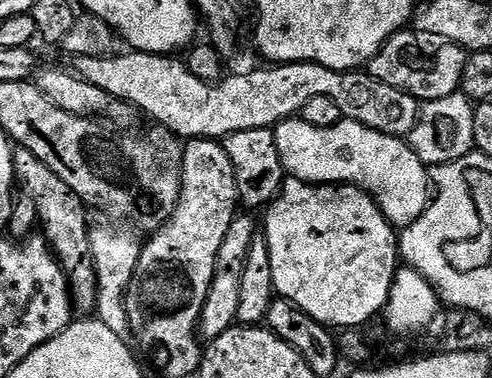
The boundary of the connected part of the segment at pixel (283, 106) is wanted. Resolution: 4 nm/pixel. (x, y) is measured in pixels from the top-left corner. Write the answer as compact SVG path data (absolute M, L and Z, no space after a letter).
M126 51L120 57L116 55L79 55L74 58L75 66L73 66L74 72L78 76L82 77L84 81L93 83L93 87L101 87L101 91L105 91L108 97L116 101L125 101L128 105L139 109L143 113L148 113L152 117L156 126L168 129L171 133L174 133L176 137L180 139L194 139L196 137L210 137L212 139L222 139L231 133L237 131L253 131L254 129L270 129L272 127L278 127L282 121L292 120L296 115L302 114L305 103L309 103L309 99L317 99L317 95L325 95L329 99L333 99L333 103L337 103L337 107L341 107L344 118L348 121L356 121L361 123L365 127L373 127L373 131L381 131L385 135L393 135L394 137L406 138L413 131L413 127L417 123L419 118L419 111L421 103L413 95L409 95L405 91L401 91L397 87L389 87L389 83L381 83L375 77L372 77L370 72L367 71L348 71L345 73L338 73L333 71L329 67L319 65L315 61L291 61L287 65L281 65L278 63L271 63L268 69L251 69L248 73L235 73L224 76L222 79L214 81L203 81L198 78L197 75L193 75L193 71L190 70L188 62L181 59L178 61L178 56L164 55L162 53L140 53L138 51Z

